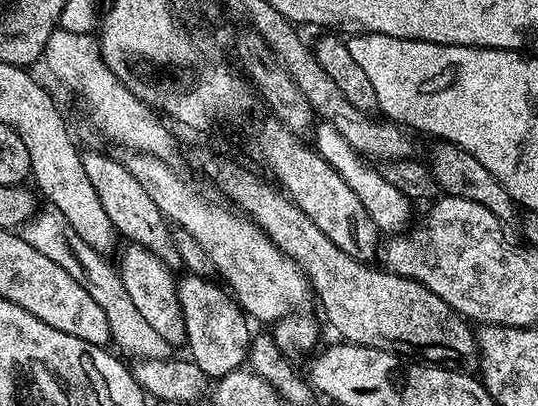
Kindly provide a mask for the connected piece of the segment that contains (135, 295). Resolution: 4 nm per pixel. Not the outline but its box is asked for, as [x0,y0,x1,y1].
[116,244,186,348]

